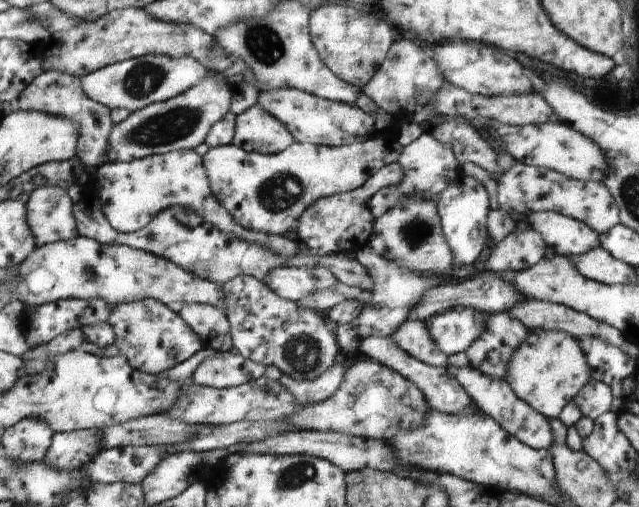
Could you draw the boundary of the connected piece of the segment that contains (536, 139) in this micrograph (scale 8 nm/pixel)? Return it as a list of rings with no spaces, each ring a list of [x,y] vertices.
[[[559,120],[542,125],[528,124],[522,127],[499,124],[494,121],[491,123],[498,135],[502,137],[506,153],[510,153],[515,161],[529,166],[542,166],[580,181],[603,182],[612,173],[610,161],[607,161],[606,153],[602,151],[597,142],[566,123],[560,123]]]

